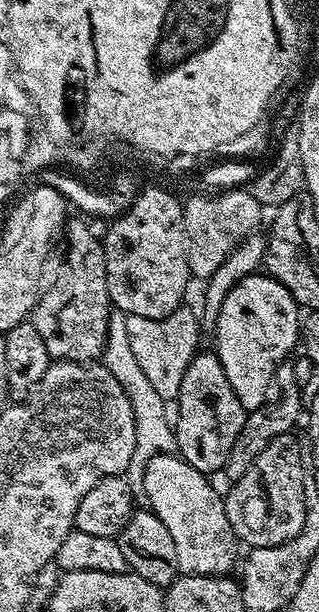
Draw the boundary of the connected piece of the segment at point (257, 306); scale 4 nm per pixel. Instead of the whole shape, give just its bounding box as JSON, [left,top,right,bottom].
[213,274,300,414]

